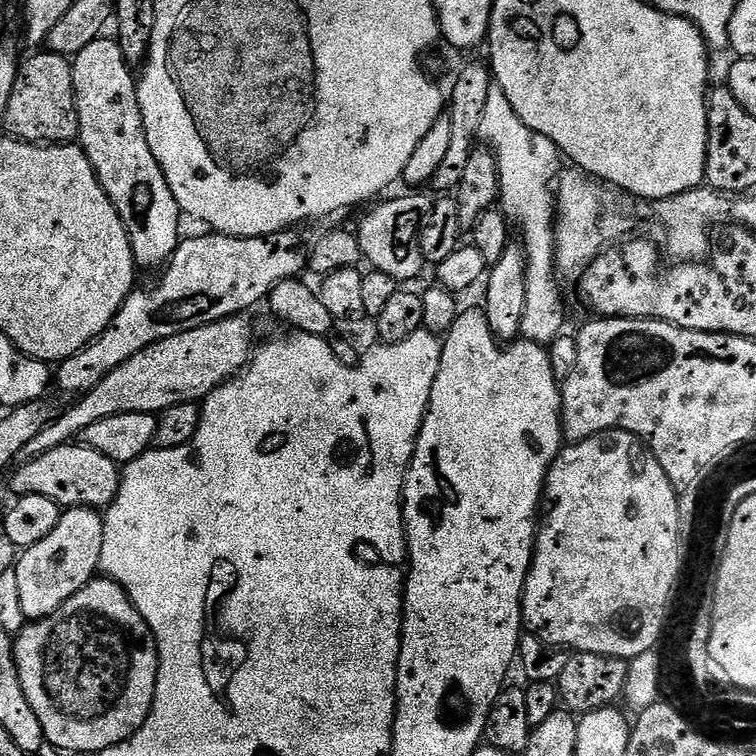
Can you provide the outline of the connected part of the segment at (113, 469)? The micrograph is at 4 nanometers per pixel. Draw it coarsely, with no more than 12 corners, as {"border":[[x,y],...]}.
{"border":[[82,442],[23,461],[17,497],[107,509],[121,465]]}

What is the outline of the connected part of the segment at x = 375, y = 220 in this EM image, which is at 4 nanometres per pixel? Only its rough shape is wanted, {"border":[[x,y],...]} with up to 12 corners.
{"border":[[400,196],[361,218],[361,257],[398,282],[425,271],[433,197]]}

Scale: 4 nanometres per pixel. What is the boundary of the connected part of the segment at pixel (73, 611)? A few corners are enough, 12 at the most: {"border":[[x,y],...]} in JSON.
{"border":[[94,578],[14,640],[45,741],[126,742],[160,655],[113,580]]}

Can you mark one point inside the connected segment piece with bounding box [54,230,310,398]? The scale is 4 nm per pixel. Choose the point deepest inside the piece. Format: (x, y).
(210, 278)

